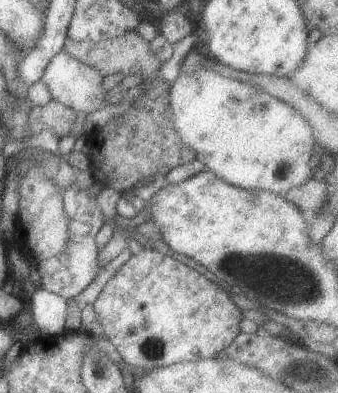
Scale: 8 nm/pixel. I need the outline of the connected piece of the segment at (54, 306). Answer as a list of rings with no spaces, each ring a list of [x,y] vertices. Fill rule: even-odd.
[[[37,287],[30,294],[29,310],[39,336],[56,336],[66,330],[66,300],[61,296]]]

